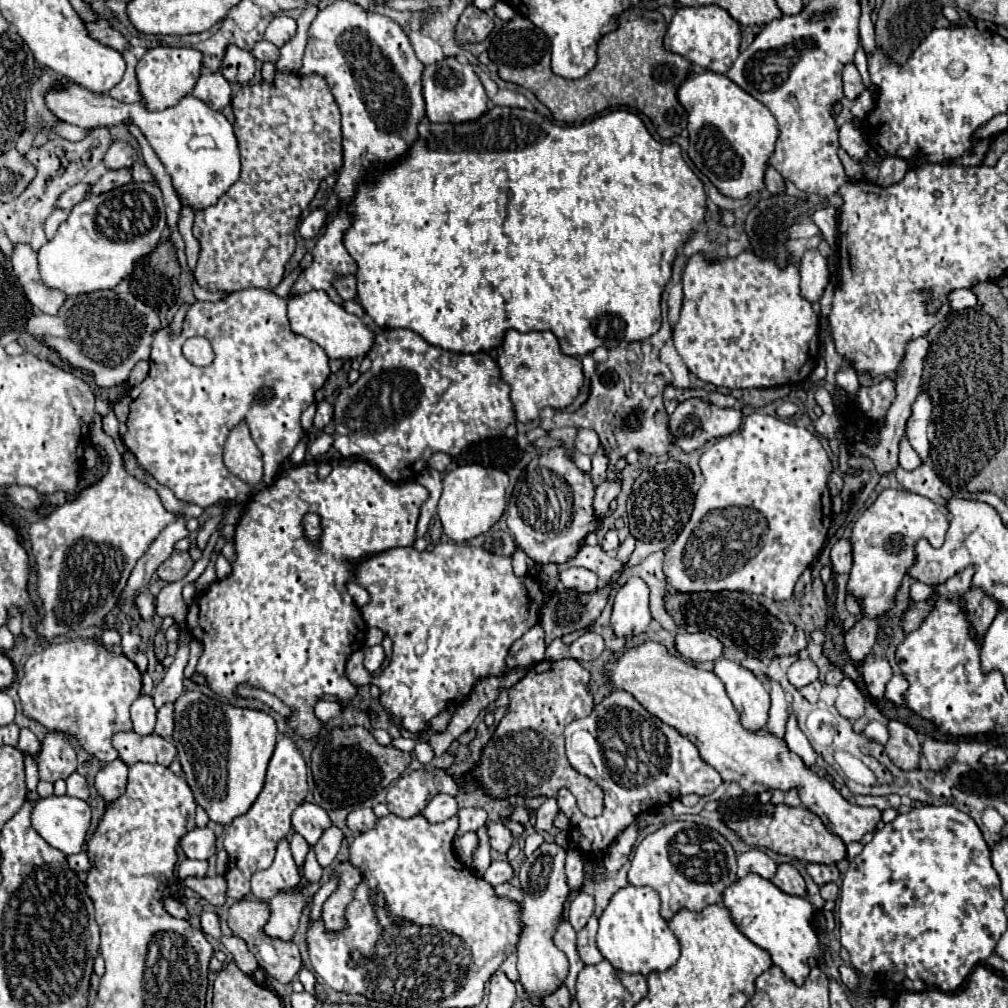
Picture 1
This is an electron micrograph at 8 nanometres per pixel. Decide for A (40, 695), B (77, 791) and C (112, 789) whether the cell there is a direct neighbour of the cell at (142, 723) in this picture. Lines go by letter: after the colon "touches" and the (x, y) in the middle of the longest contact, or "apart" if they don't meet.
A: touches (129, 710)
B: apart
C: apart

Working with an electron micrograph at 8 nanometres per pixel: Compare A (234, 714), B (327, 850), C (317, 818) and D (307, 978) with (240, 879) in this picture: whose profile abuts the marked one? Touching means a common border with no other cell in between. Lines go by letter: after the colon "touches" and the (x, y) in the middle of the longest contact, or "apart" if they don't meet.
A: touches (262, 785)
B: apart
C: touches (292, 813)
D: apart

